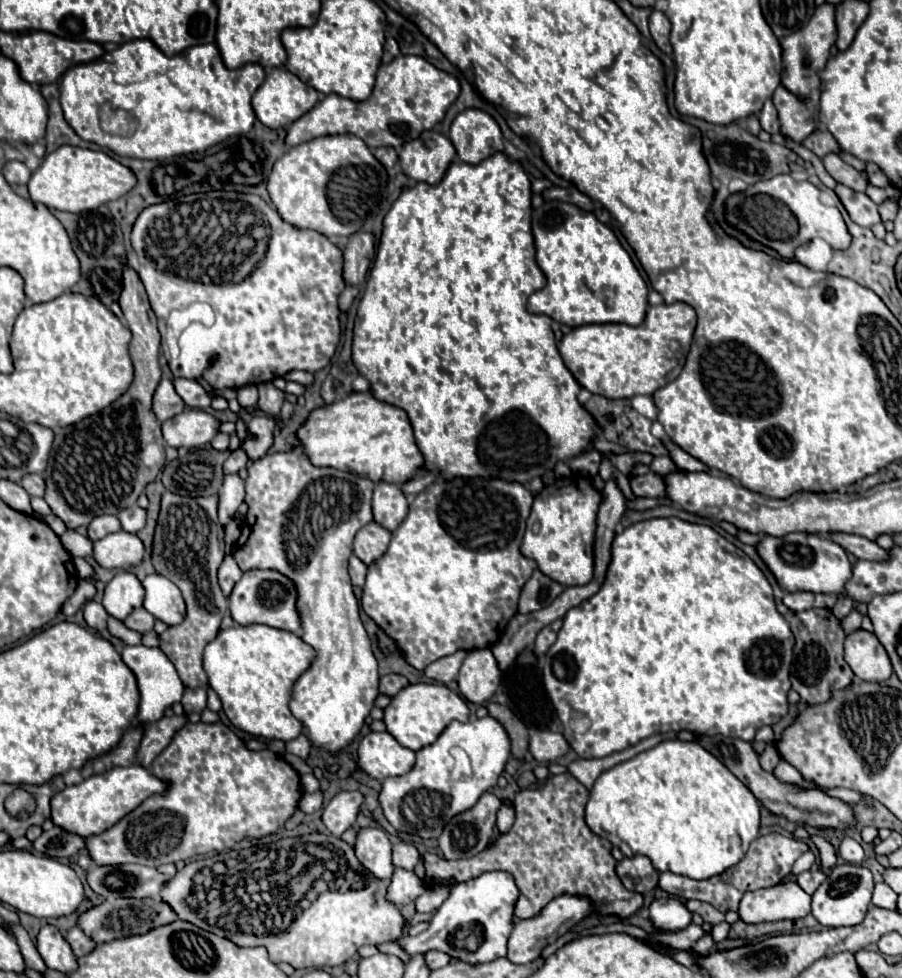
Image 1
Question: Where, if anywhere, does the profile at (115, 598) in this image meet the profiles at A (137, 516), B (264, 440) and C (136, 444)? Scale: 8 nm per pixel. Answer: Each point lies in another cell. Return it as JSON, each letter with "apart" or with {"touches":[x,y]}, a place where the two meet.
{"A":"apart","B":"apart","C":"apart"}

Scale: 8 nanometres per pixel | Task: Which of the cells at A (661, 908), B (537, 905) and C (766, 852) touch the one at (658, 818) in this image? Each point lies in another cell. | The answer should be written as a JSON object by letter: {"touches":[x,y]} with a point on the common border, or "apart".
{"A":"apart","B":{"touches":[589,826]},"C":{"touches":[712,875]}}

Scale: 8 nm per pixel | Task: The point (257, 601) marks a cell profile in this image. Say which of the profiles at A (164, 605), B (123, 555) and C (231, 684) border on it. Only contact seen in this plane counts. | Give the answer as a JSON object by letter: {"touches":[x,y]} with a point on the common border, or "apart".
{"A":"apart","B":"apart","C":{"touches":[270,626]}}

